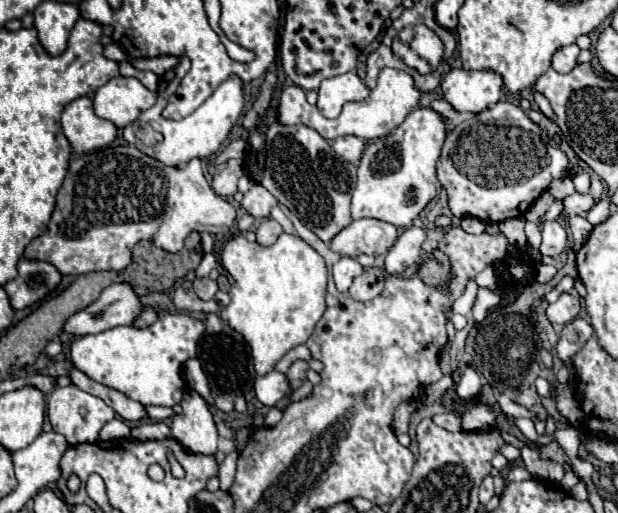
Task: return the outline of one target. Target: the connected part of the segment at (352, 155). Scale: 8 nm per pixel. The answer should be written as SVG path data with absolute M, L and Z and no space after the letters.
M337 137L333 141L333 149L341 159L345 159L349 163L359 163L359 159L365 151L365 143L359 137Z

